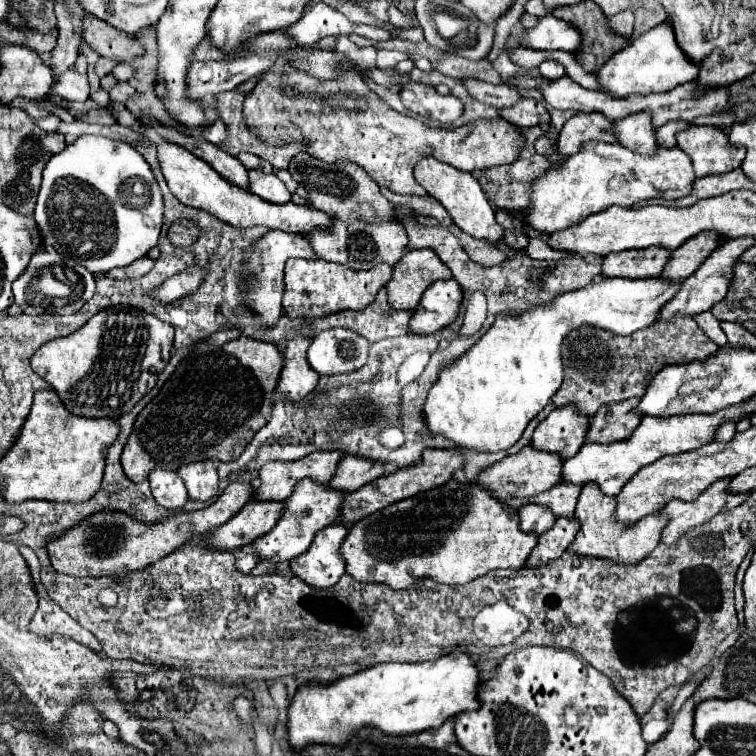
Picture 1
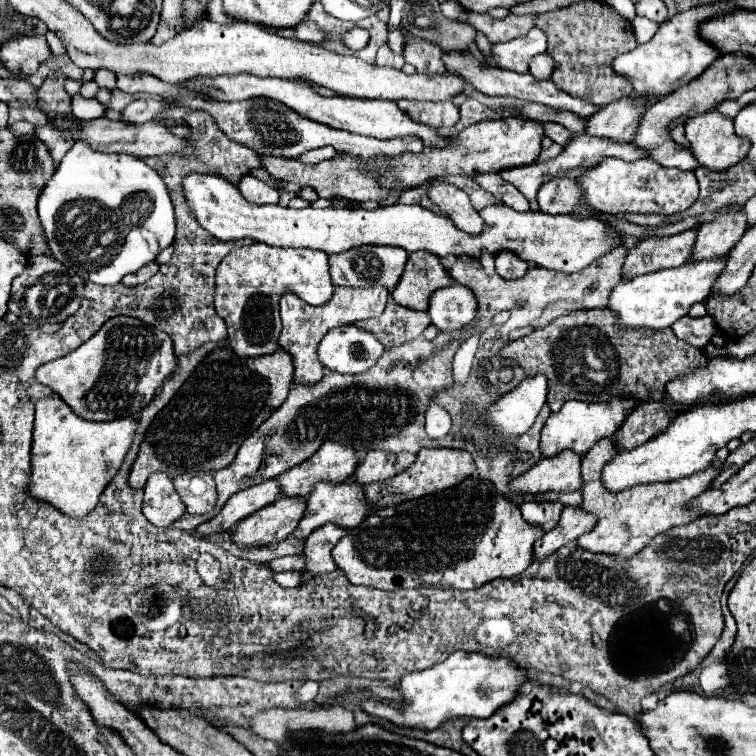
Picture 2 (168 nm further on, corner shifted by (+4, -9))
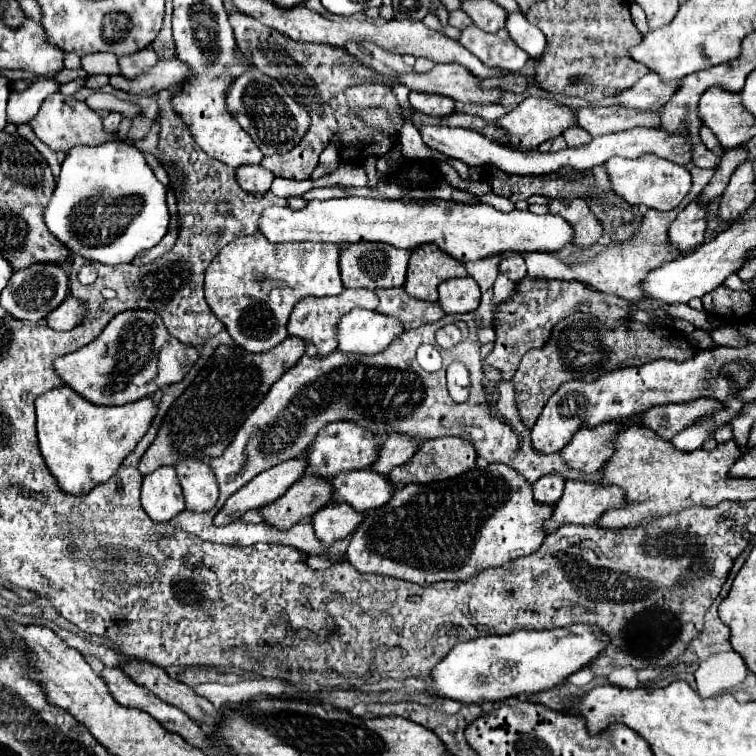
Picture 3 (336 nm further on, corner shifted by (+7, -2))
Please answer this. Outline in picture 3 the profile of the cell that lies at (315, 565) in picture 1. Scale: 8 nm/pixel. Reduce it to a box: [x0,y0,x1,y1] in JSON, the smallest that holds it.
[312,505,364,545]

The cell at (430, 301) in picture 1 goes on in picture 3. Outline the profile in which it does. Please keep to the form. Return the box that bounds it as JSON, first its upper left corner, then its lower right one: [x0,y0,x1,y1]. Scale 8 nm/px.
[438,277,480,315]

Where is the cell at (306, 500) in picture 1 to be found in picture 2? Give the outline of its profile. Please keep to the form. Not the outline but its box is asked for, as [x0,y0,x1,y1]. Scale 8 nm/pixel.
[299,482,369,540]

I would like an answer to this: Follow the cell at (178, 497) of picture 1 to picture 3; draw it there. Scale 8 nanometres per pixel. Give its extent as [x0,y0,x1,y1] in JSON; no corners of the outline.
[142,467,184,523]

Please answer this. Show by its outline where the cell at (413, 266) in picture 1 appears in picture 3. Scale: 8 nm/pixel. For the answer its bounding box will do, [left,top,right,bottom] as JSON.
[404,243,468,301]

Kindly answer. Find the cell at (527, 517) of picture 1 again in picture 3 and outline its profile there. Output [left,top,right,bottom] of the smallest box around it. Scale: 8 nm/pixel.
[532,475,564,507]

